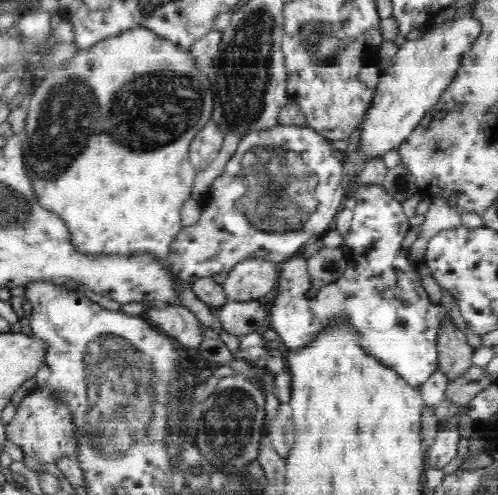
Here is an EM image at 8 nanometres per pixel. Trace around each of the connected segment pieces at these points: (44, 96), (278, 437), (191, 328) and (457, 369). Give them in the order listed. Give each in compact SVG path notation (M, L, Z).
M144 27L124 30L91 48L79 51L70 60L66 60L59 69L38 74L40 74L40 85L31 95L27 95L26 99L27 117L22 142L24 167L28 180L32 182L36 200L40 201L40 205L48 209L48 212L52 212L53 216L60 217L60 220L68 225L69 240L76 247L76 251L92 253L92 255L150 253L152 257L158 257L158 261L162 261L166 267L170 265L167 258L171 253L171 242L184 227L182 206L190 197L197 172L189 161L190 144L196 134L206 126L213 113L213 92L208 76L196 68L194 57L189 50L174 46L172 42L165 41L164 38L158 37L156 33Z
M280 403L272 423L268 426L273 450L284 460L289 456L296 433L292 414L289 403Z
M182 304L150 308L142 316L172 337L179 347L199 348L202 344L203 326L197 316Z
M441 315L437 327L437 352L437 370L441 370L449 382L472 368L472 355L475 351L468 345L466 335L452 323L449 315Z

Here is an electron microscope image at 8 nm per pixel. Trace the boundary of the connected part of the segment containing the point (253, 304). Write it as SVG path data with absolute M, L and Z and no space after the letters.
M228 301L218 309L218 313L224 332L250 334L264 324L268 310L259 301Z

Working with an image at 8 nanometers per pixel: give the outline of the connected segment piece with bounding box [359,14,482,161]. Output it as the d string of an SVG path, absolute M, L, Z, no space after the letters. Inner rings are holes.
M468 14L438 26L429 26L421 38L406 41L399 46L392 62L384 65L374 88L371 105L359 124L359 154L366 161L384 156L388 150L397 149L410 136L450 86L459 72L463 55L475 45L481 30L479 19Z

